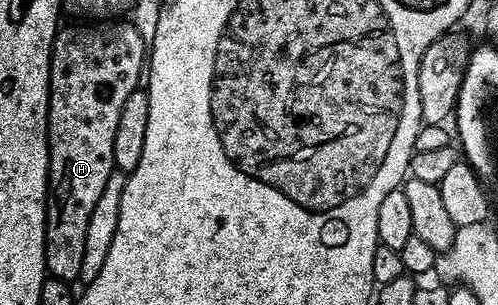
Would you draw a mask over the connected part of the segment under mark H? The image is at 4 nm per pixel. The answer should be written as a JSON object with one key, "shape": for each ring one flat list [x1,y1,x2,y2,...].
{"shape":[[85,21,82,24,82,27,62,26,58,30,49,62,49,198,45,201,45,269,52,278,66,281,81,278,87,225,115,169,115,129,119,129,119,113,123,113,127,97,138,90,140,75,147,63,147,44,131,21]]}

